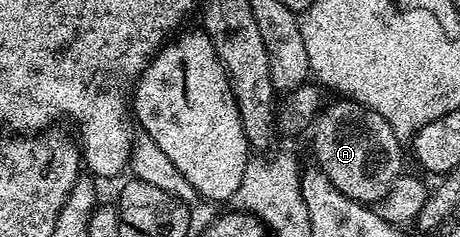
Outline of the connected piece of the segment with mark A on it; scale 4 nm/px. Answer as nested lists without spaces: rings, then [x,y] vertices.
[[[340,100],[337,106],[325,105],[316,115],[311,132],[315,165],[338,192],[355,202],[380,204],[405,169],[402,140],[394,128],[376,110],[367,110],[357,102]]]

